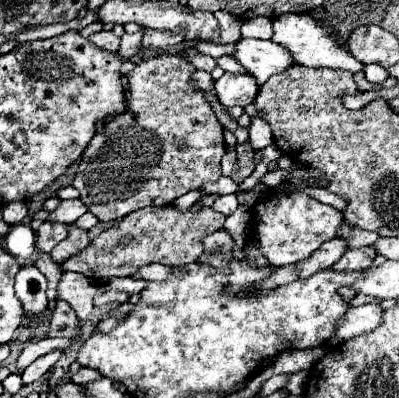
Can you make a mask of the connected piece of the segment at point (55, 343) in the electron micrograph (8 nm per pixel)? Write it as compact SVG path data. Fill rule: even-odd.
M44 338L32 342L26 347L17 360L17 367L26 369L37 358L56 349L66 349L72 345L72 339L68 338Z

